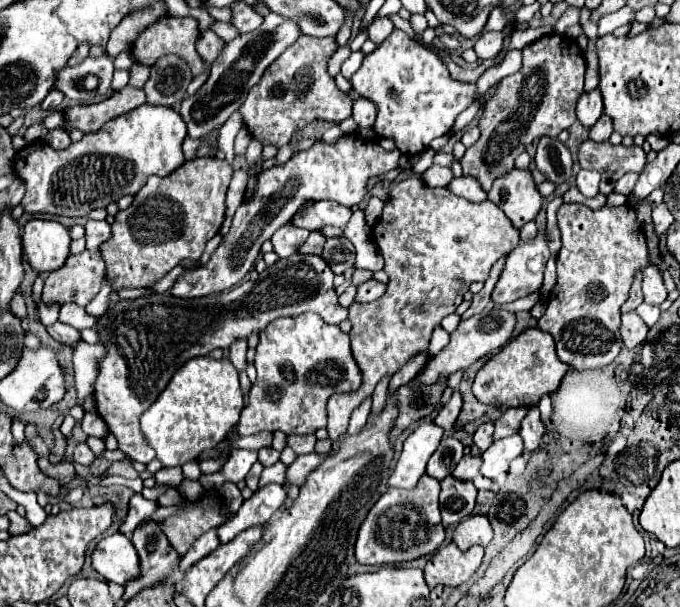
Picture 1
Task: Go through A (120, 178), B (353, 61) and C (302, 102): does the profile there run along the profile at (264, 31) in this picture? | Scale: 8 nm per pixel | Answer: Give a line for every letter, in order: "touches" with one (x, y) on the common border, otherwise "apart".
A: touches (183, 120)
B: apart
C: touches (266, 69)

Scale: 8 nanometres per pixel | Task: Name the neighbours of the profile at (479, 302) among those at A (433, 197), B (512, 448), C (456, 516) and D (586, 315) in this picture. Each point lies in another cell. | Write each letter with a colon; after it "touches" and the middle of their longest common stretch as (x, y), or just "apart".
A: touches (493, 265)
B: apart
C: apart
D: apart

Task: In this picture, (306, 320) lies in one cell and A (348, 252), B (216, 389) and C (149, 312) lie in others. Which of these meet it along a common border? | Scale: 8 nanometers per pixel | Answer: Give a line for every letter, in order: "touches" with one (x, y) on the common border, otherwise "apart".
A: apart
B: touches (240, 415)
C: touches (298, 315)

